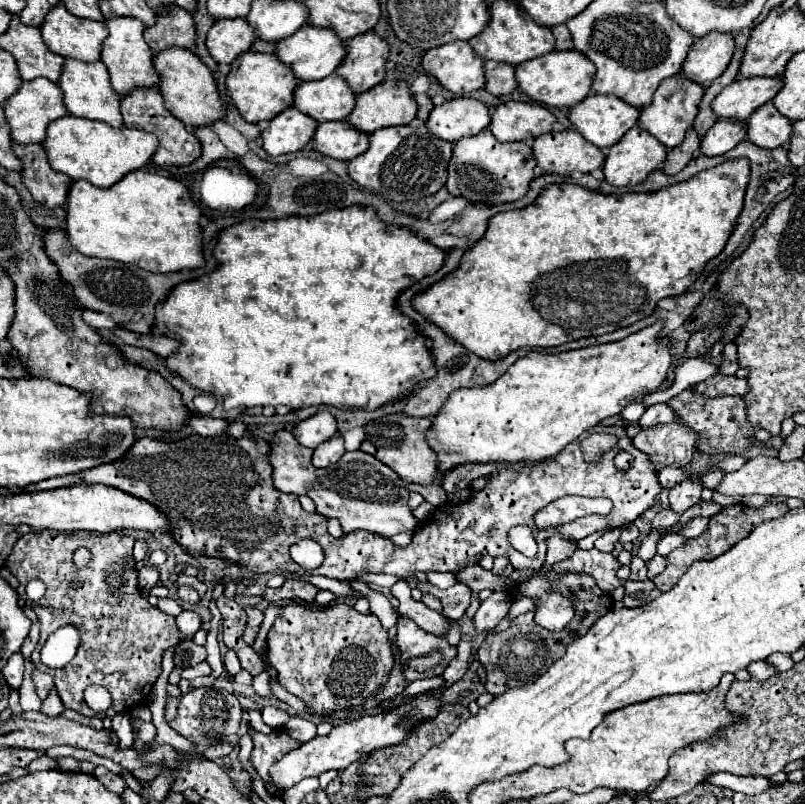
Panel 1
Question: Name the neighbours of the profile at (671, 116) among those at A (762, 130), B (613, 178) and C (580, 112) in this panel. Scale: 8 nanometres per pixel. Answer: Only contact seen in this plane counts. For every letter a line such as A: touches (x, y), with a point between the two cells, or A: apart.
A: apart
B: touches (652, 135)
C: touches (638, 117)

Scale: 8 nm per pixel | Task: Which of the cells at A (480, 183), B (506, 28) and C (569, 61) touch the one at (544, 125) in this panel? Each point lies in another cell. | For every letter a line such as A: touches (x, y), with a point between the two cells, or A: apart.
A: touches (505, 142)
B: apart
C: touches (539, 103)

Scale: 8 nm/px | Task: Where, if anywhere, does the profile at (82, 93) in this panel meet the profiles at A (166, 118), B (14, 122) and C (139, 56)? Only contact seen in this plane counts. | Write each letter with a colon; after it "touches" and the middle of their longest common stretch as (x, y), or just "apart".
A: touches (120, 111)
B: touches (62, 97)
C: touches (109, 78)

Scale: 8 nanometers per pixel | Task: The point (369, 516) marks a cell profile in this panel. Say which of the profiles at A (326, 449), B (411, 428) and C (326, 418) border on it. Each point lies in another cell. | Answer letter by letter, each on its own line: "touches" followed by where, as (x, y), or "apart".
A: touches (323, 467)
B: touches (384, 463)
C: touches (299, 441)

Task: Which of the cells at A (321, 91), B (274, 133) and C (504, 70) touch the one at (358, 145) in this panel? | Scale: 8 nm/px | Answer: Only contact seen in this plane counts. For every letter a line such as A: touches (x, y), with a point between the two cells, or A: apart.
A: touches (332, 120)
B: touches (314, 132)
C: apart

